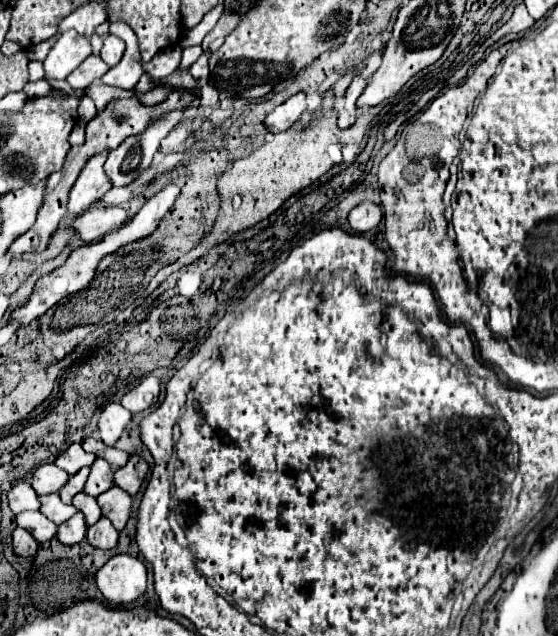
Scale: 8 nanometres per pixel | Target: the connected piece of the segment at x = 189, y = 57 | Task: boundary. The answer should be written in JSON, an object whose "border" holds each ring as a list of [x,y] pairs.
{"border":[[[195,47],[195,49],[183,49],[183,59],[181,59],[177,71],[189,69],[189,67],[199,59],[199,55],[201,55],[201,49],[199,49],[199,47]]]}

